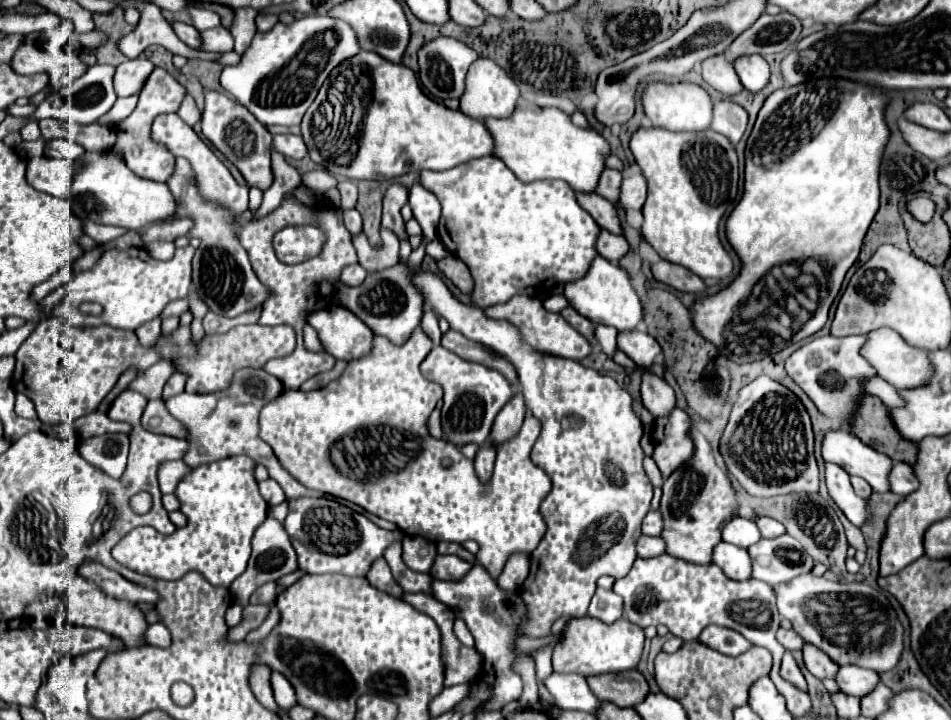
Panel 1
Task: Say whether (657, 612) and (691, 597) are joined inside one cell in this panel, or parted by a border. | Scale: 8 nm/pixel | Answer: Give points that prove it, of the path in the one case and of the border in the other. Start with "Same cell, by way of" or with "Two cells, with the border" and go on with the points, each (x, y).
Same cell, by way of (674, 604)

